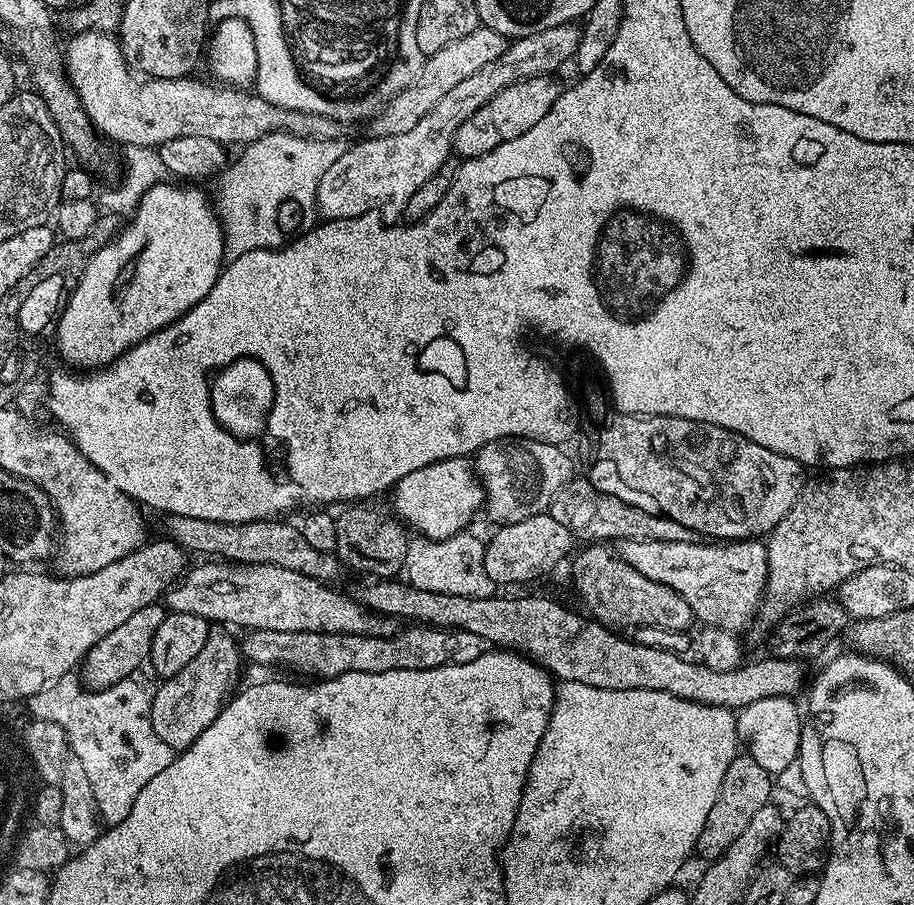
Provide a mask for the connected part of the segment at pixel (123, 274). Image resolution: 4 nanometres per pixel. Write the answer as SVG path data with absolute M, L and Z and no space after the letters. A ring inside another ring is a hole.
M161 182L155 184L150 190L146 190L146 194L136 203L134 215L131 217L133 220L129 224L127 221L121 227L117 236L105 248L99 248L88 260L88 263L84 265L84 273L78 282L78 286L73 290L72 297L66 302L64 313L56 321L56 327L54 329L56 348L60 351L61 358L68 363L65 365L71 366L76 370L95 370L108 367L123 352L130 350L138 342L142 342L147 336L154 334L158 329L165 328L168 324L173 324L182 314L186 314L198 302L202 302L202 298L206 298L206 294L210 294L214 282L220 277L221 271L226 263L224 231L220 225L220 217L216 214L213 201L209 197L208 200L204 197L203 190L198 188L200 186L181 186L179 183L176 183L177 185L168 183Z

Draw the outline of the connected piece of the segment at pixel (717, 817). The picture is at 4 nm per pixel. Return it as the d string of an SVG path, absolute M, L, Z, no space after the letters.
M737 754L730 766L726 766L726 778L722 778L718 798L706 817L706 826L702 826L702 834L696 843L696 852L704 862L719 858L736 841L738 834L750 826L750 818L754 818L754 813L773 799L772 784L774 788L773 777L747 754Z

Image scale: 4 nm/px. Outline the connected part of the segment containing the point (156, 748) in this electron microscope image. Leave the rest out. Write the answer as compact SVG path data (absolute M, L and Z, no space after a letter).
M143 671L135 672L109 688L89 690L75 675L69 674L45 685L43 698L32 701L32 708L36 712L45 716L47 721L62 726L71 755L76 755L75 763L82 766L93 787L99 818L108 826L122 822L122 818L130 814L130 806L134 798L138 798L142 786L146 786L150 778L162 774L162 770L166 770L174 758L174 749L166 746L166 742L154 734L152 699L156 688L144 675Z

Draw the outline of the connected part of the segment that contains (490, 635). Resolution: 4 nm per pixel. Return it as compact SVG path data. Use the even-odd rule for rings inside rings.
M372 578L364 583L368 584L351 589L350 595L372 612L422 626L478 634L478 638L487 640L489 645L527 656L560 682L582 682L582 686L598 686L602 690L662 690L690 702L729 710L750 706L758 699L792 698L800 687L805 687L805 665L799 660L768 654L765 660L756 660L753 664L744 662L734 670L710 670L710 666L697 664L687 655L640 645L628 638L623 640L619 631L583 611L571 612L566 605L548 596L493 594L472 600L458 594L418 590L400 578Z

